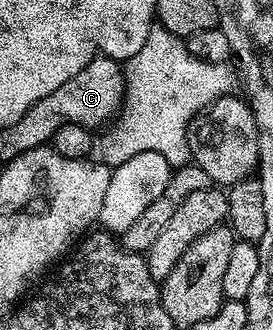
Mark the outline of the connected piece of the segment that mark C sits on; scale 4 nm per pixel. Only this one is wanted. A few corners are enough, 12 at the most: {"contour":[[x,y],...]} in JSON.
{"contour":[[97,54],[18,118],[20,148],[67,124],[99,130],[123,102],[121,65]]}

